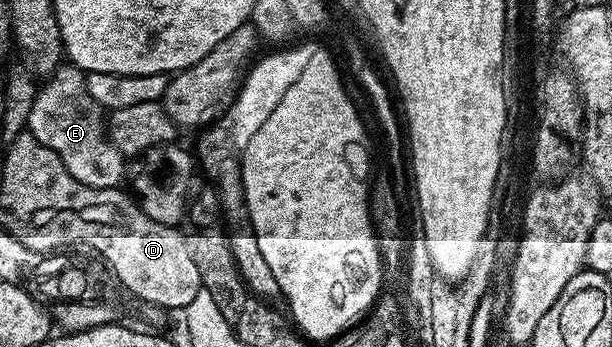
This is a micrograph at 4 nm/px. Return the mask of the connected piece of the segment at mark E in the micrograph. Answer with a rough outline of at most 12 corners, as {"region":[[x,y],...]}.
{"region":[[72,65],[48,76],[27,131],[75,181],[120,188],[127,159]]}

